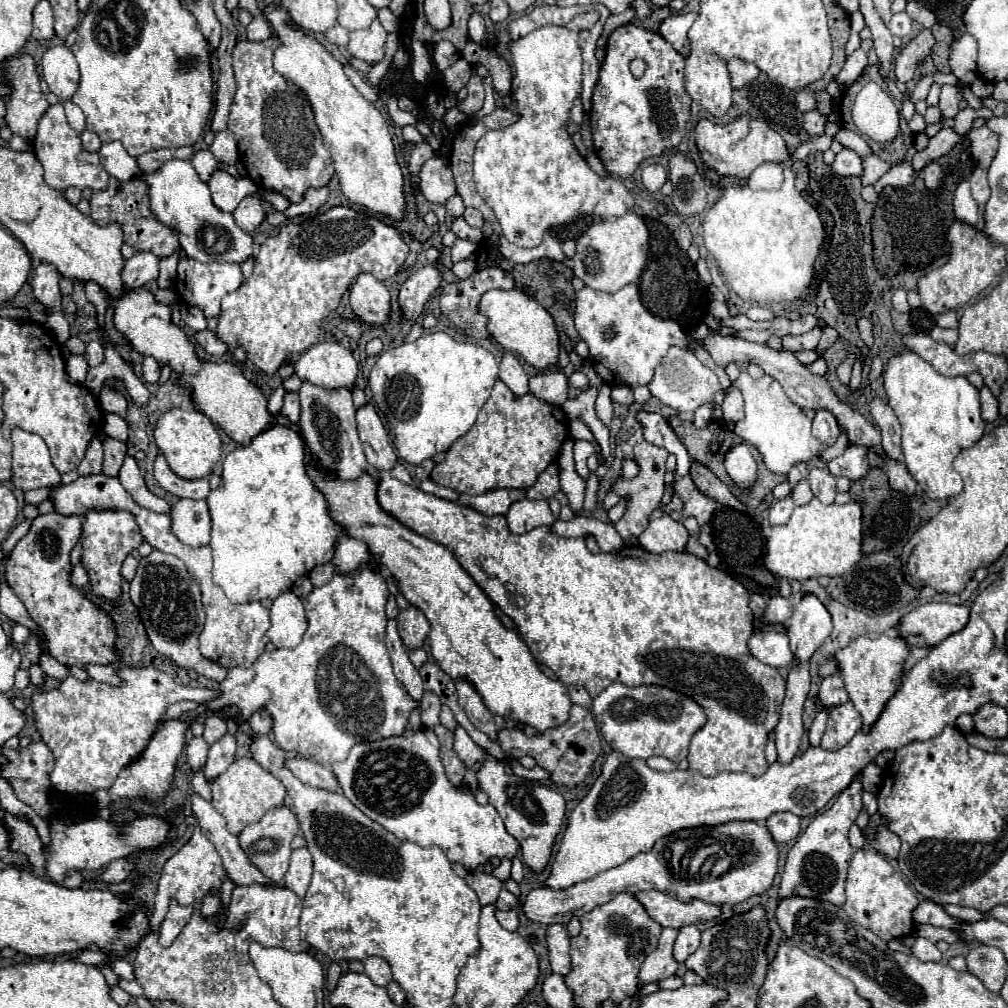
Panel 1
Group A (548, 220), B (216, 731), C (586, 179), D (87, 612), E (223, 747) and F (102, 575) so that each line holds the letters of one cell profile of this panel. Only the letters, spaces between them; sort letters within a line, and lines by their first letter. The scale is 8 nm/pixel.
A C
B
D
E
F

